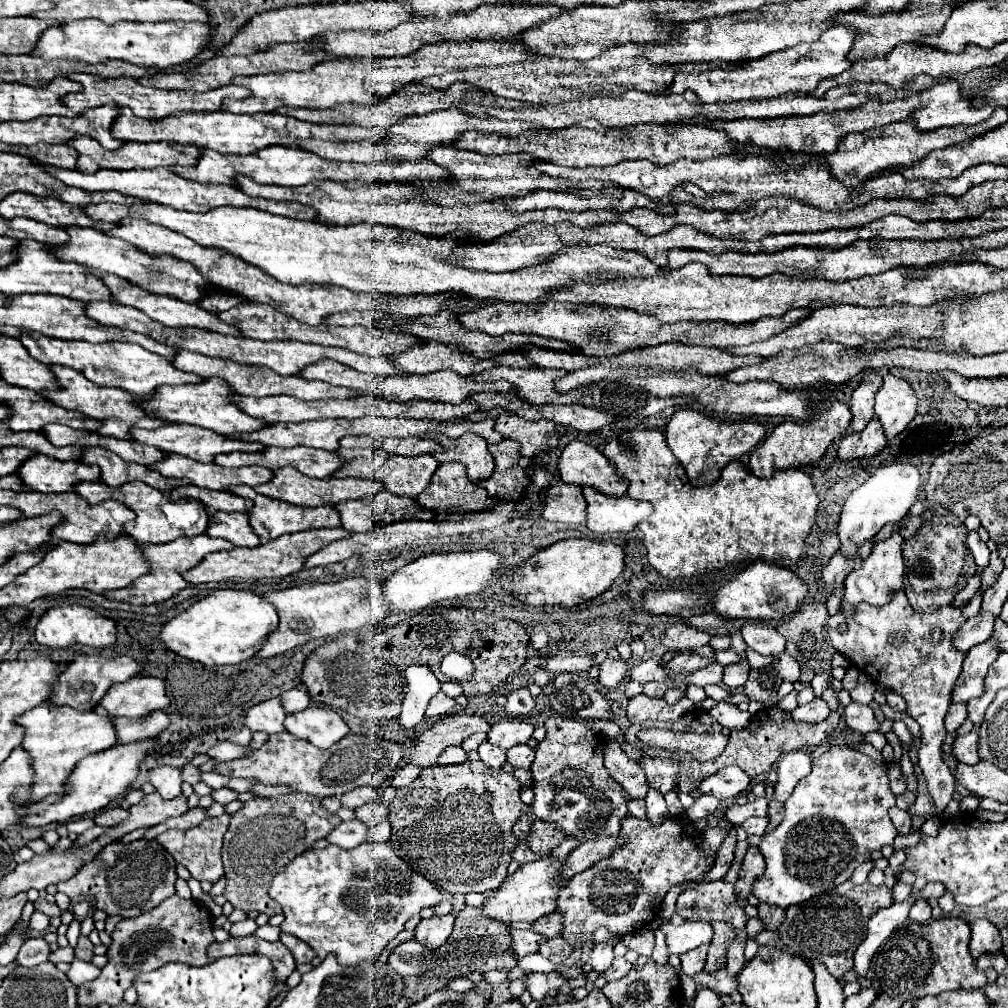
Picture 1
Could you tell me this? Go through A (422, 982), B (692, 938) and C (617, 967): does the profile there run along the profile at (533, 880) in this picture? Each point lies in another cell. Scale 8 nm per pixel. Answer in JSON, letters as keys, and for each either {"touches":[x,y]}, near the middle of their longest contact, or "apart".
{"A":{"touches":[492,919]},"B":"apart","C":"apart"}

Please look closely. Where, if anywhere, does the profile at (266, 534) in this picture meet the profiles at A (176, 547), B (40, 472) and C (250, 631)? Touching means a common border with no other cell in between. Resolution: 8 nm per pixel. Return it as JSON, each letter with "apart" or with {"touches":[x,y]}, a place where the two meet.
{"A":"apart","B":"apart","C":"apart"}

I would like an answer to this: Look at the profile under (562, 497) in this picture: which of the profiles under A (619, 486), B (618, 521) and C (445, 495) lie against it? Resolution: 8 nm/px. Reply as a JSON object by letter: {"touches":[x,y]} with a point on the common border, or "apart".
{"A":{"touches":[570,482]},"B":{"touches":[586,504]},"C":"apart"}

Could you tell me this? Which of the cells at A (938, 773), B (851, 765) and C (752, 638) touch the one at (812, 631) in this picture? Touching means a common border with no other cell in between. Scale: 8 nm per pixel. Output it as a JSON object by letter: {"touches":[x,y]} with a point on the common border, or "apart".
{"A":{"touches":[828,635]},"B":"apart","C":{"touches":[781,635]}}

